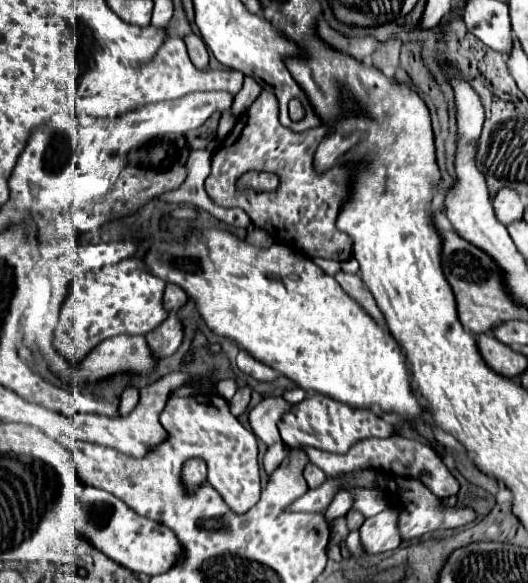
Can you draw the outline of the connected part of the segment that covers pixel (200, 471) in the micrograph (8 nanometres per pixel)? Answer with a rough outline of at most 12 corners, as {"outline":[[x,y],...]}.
{"outline":[[190,459],[182,469],[182,483],[196,489],[206,481],[206,463]]}

